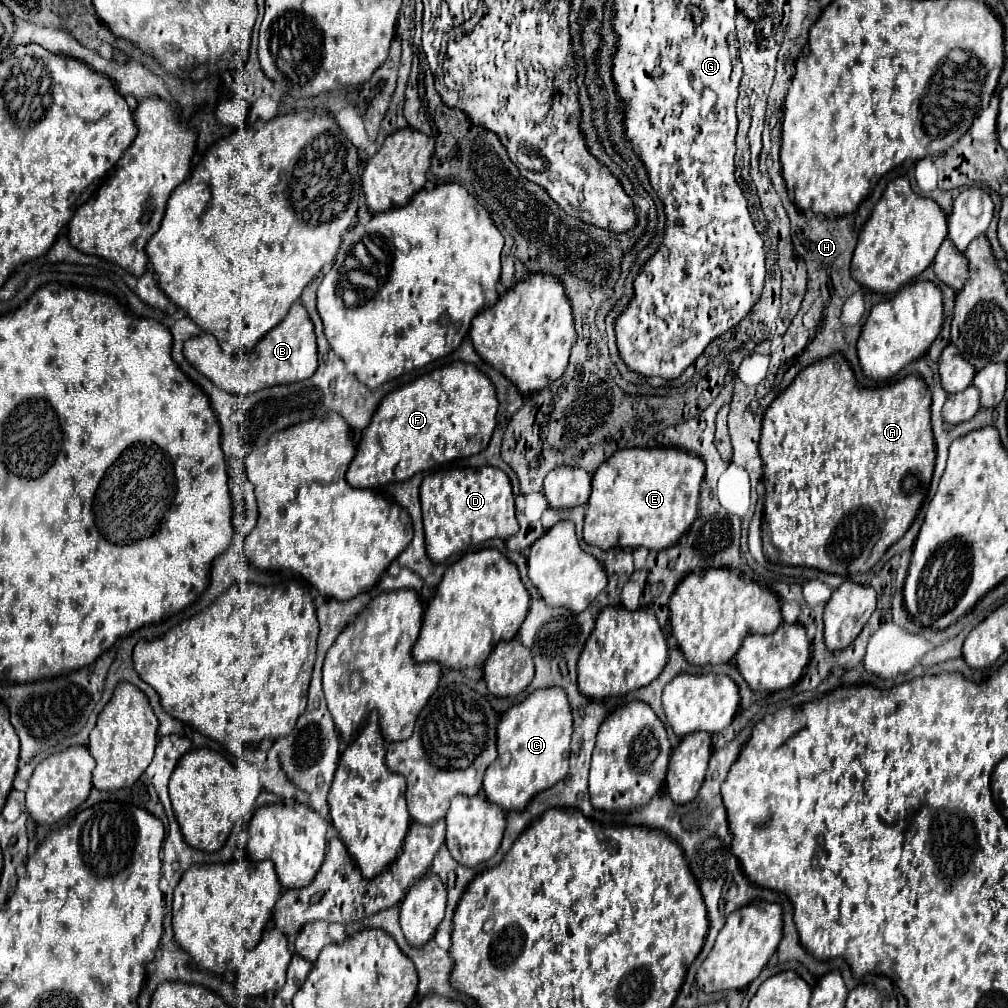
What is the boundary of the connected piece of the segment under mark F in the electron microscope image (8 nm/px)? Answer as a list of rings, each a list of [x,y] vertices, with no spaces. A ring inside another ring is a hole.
[[[454,362],[454,364],[436,369],[430,374],[422,375],[412,384],[390,392],[378,406],[372,416],[372,422],[362,432],[358,452],[346,472],[346,482],[352,488],[378,488],[388,482],[402,482],[422,472],[434,464],[444,464],[456,458],[468,458],[480,454],[494,432],[496,426],[496,388],[492,380],[482,374],[474,364]]]

